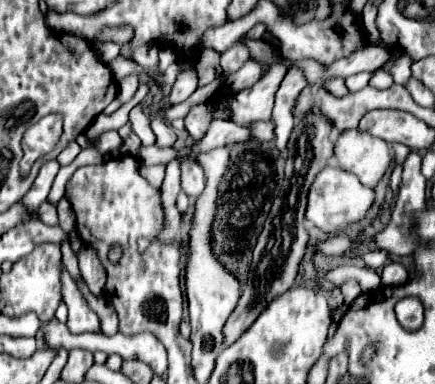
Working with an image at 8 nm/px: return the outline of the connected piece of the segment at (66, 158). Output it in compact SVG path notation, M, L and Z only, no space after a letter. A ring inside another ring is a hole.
M71 142L71 144L69 144L69 146L67 146L59 156L57 156L59 166L67 166L67 164L71 164L79 152L81 152L79 144L77 144L77 142Z

